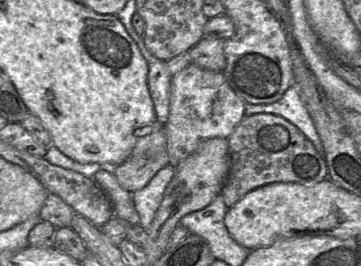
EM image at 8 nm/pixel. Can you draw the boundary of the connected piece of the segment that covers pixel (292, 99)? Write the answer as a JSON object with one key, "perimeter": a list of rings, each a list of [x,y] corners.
{"perimeter":[[[293,83],[277,101],[269,104],[245,103],[245,116],[270,113],[281,116],[295,125],[324,157],[324,149],[317,129]]]}

